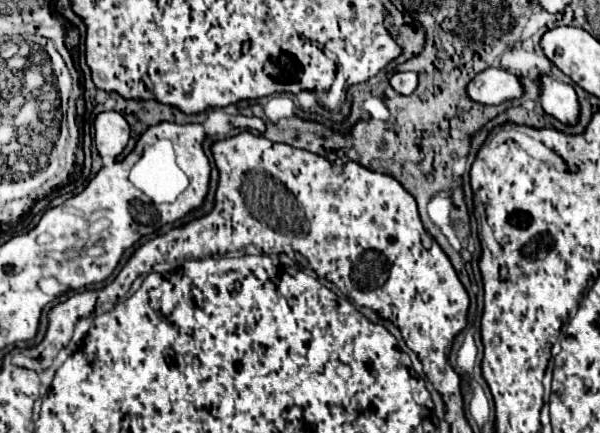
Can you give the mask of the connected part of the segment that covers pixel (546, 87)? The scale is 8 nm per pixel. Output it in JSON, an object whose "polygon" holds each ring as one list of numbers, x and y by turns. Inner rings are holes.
{"polygon":[[541,76,541,106,561,124,575,126,579,122,581,104,571,84,557,82,551,76]]}

